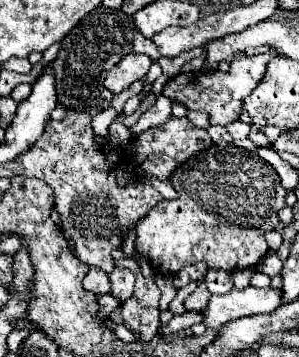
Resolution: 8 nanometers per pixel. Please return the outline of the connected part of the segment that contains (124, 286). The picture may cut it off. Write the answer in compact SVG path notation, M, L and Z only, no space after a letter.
M115 267L109 277L111 277L111 293L115 297L119 297L121 301L129 299L129 295L133 293L133 287L135 287L135 275L129 269Z

